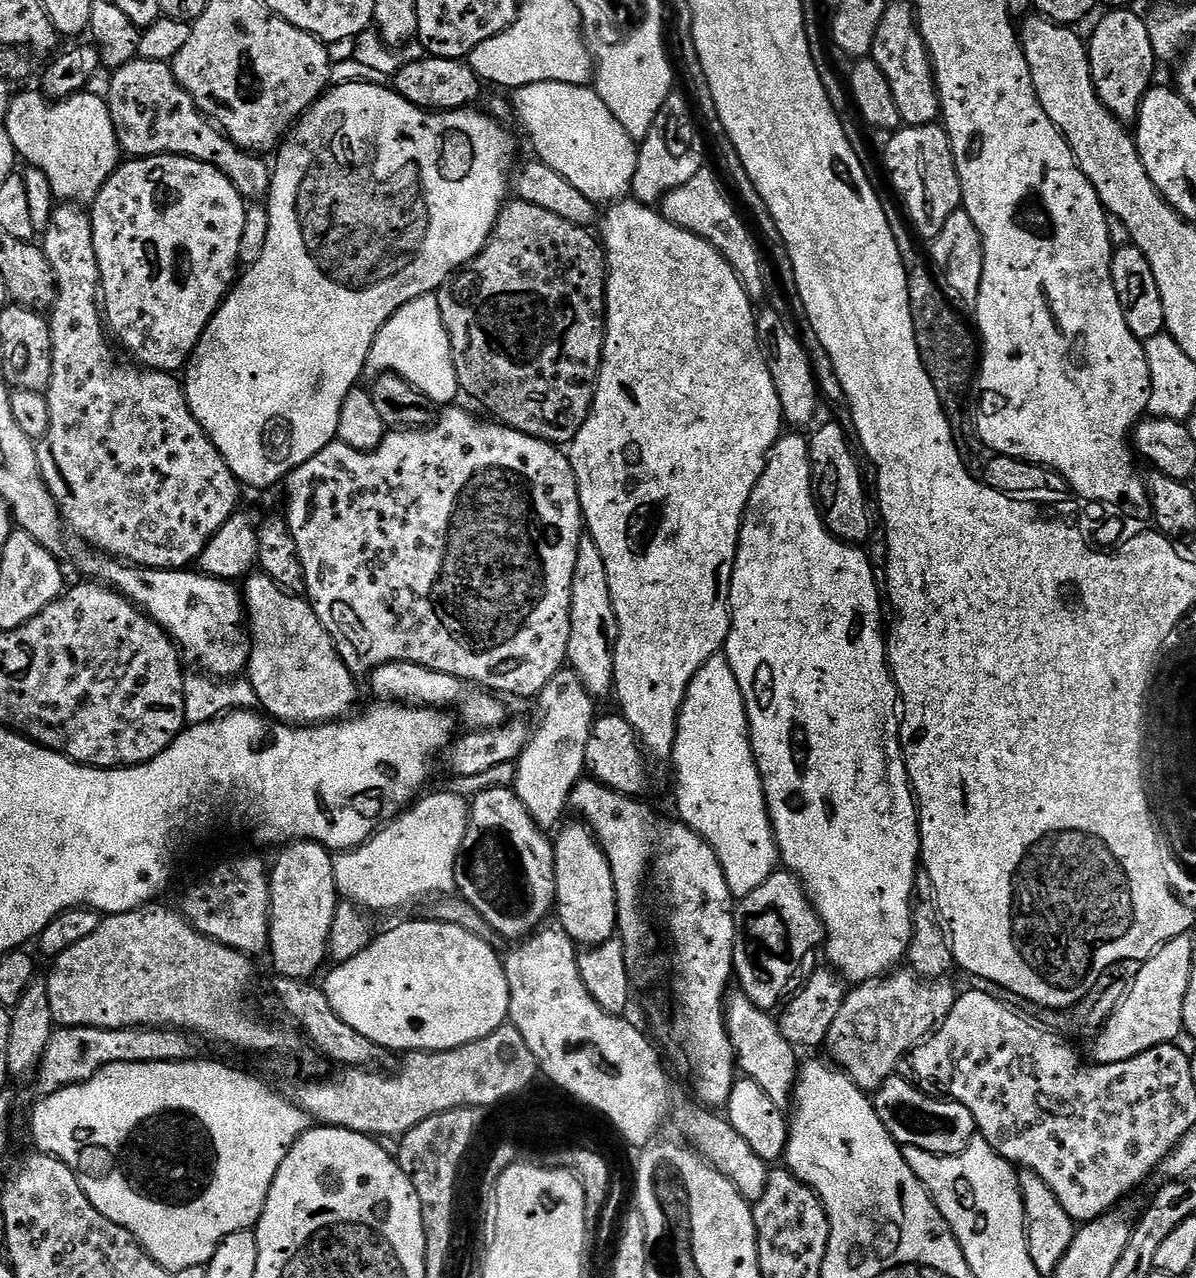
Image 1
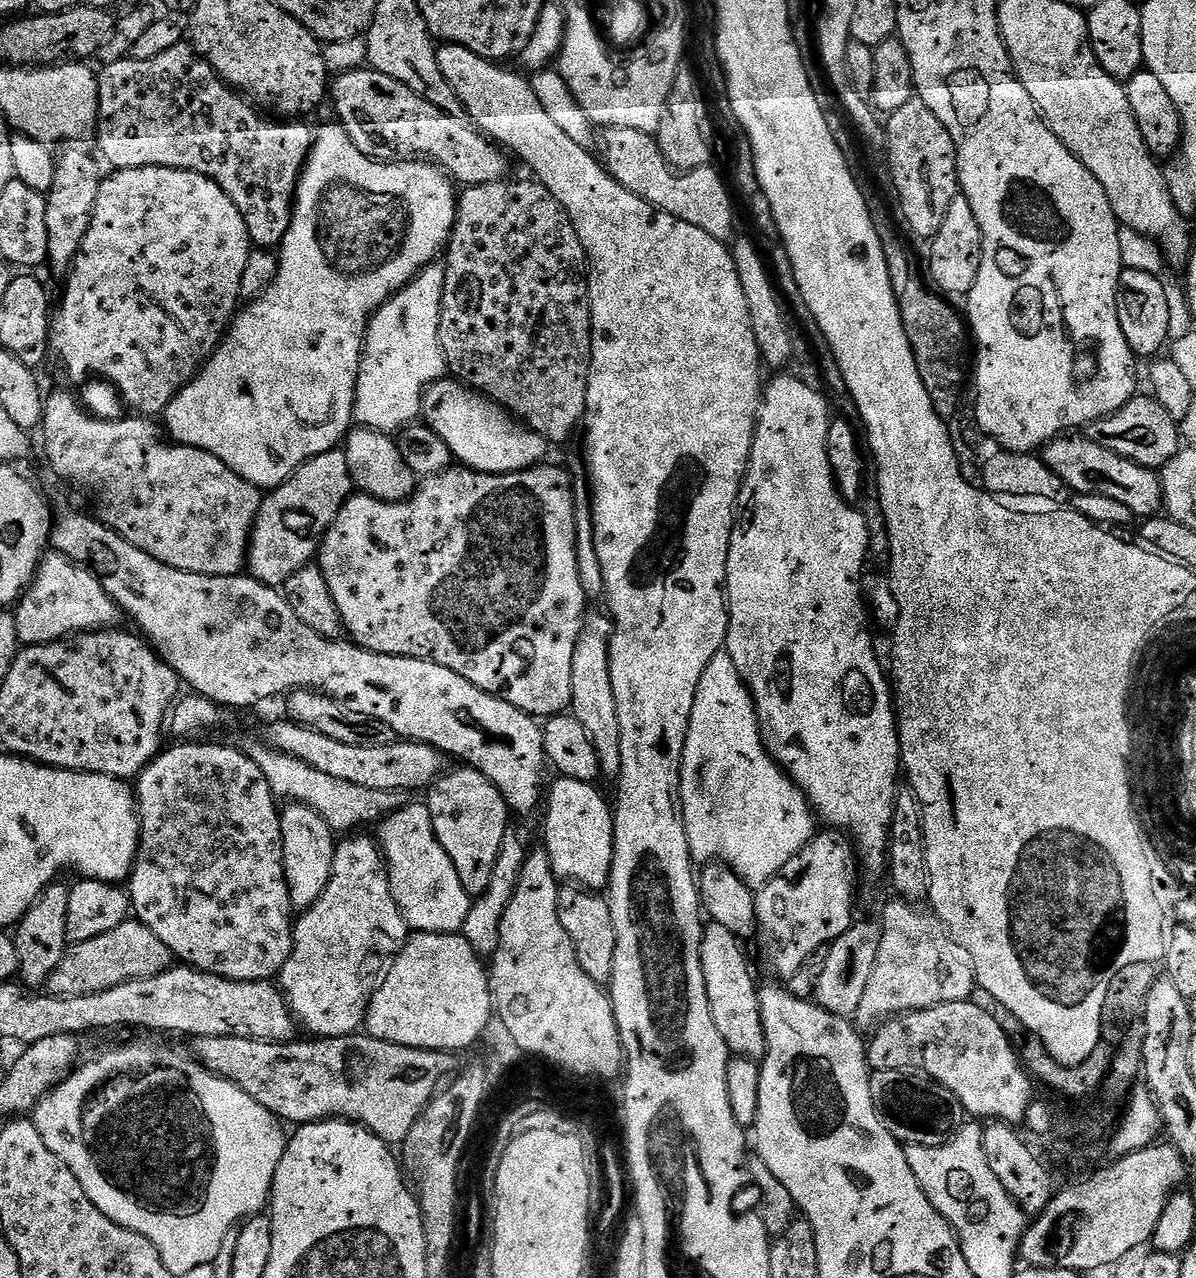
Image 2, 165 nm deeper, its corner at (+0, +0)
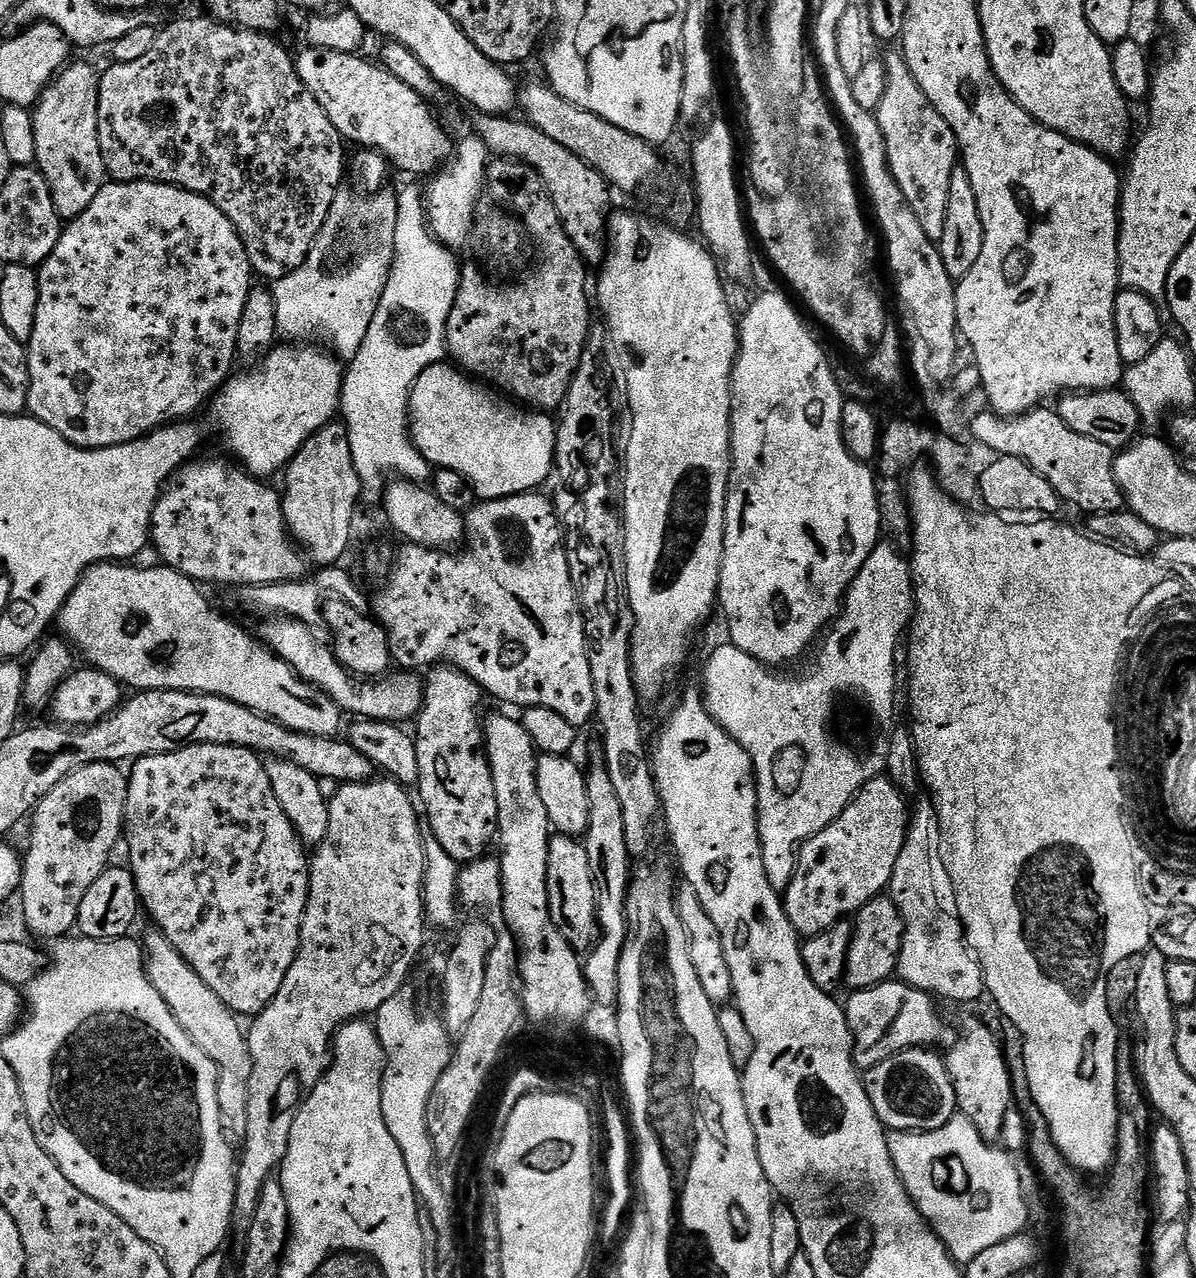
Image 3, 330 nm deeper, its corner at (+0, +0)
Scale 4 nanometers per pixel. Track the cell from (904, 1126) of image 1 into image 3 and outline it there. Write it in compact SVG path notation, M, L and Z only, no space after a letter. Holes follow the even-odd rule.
M907 1048L863 1073L864 1089L885 1129L894 1132L933 1132L957 1115L956 1095L943 1055L928 1048Z

